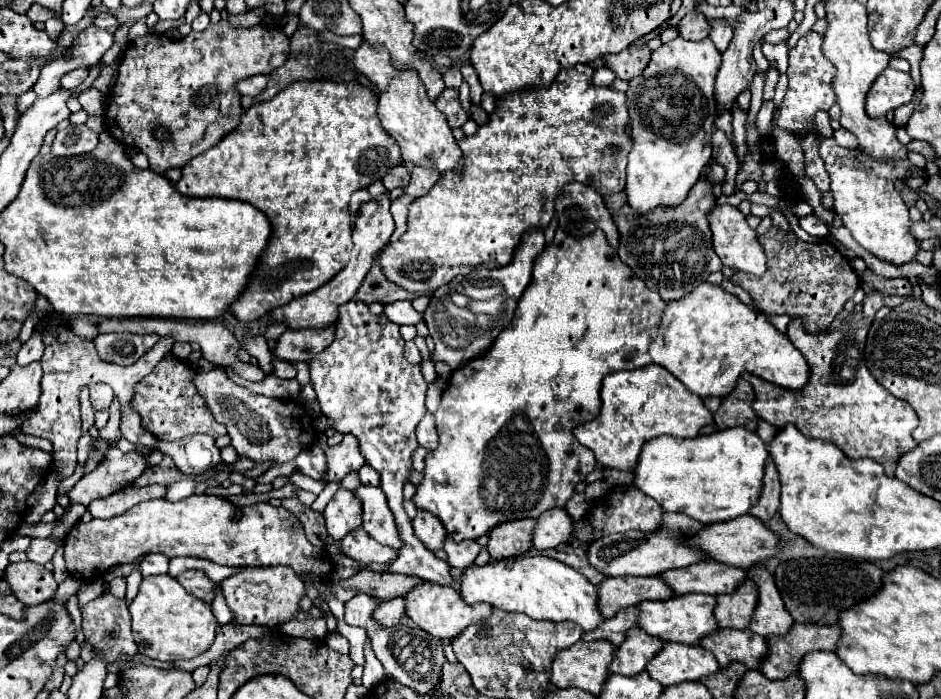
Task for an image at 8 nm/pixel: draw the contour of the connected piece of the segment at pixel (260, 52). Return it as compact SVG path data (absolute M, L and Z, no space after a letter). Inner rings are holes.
M228 19L208 25L204 31L192 31L182 39L170 39L158 33L146 33L128 45L122 53L118 77L112 87L108 111L104 117L106 131L122 145L140 149L156 173L166 173L172 167L184 167L190 159L214 147L222 137L234 131L242 119L240 93L236 91L236 81L258 75L272 73L276 67L284 65L290 55L290 37L278 27L268 27L258 23L254 27L232 27ZM156 129L168 129L168 139L158 141L154 137Z

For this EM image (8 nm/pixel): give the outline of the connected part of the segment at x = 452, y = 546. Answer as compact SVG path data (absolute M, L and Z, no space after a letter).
M450 537L446 539L444 543L444 551L448 553L448 565L450 567L460 567L460 569L466 569L474 563L474 559L478 557L480 553L480 545L476 541L462 541L462 543L454 543Z

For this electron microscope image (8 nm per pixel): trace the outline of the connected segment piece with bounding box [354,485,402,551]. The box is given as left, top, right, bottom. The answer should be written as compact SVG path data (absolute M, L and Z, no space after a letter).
M360 485L354 495L362 501L364 507L364 531L374 537L378 543L392 547L394 551L400 551L402 541L400 541L400 533L394 521L394 515L384 499L384 493L380 487L368 487L368 485Z

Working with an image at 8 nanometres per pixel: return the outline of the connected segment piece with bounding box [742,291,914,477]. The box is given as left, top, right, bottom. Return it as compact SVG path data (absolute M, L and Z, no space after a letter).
M873 291L862 301L862 317L848 321L836 319L836 325L820 335L810 335L798 319L792 319L786 335L810 361L810 381L802 391L790 391L778 385L764 385L764 381L754 379L752 373L742 373L742 377L754 387L754 411L758 417L774 427L792 423L806 437L834 443L848 459L874 459L884 467L888 477L894 477L900 457L914 449L912 407L876 383L864 363L864 343L876 311L884 305L894 308L909 298L913 295L887 296Z

